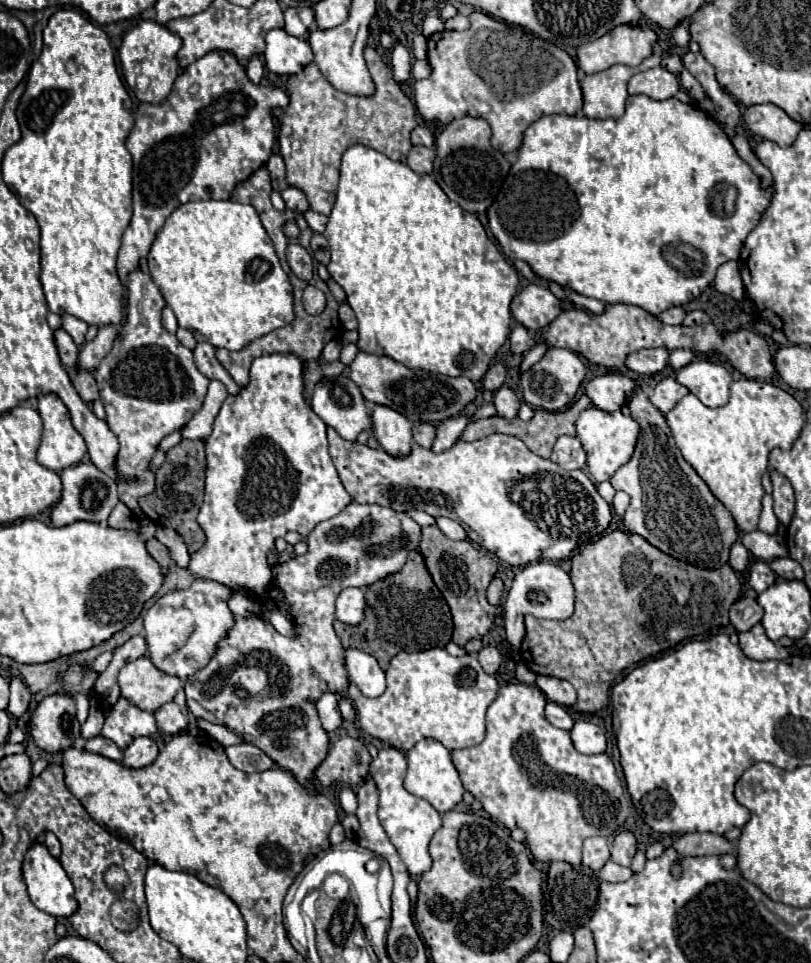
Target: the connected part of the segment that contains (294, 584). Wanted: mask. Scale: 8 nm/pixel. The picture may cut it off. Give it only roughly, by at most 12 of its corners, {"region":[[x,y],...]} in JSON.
{"region":[[351,502],[273,568],[297,636],[235,618],[187,700],[311,794],[347,688],[335,596],[419,548]]}

